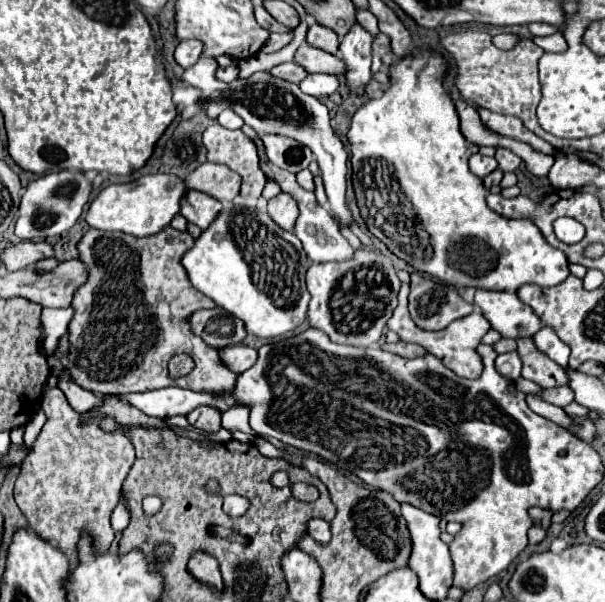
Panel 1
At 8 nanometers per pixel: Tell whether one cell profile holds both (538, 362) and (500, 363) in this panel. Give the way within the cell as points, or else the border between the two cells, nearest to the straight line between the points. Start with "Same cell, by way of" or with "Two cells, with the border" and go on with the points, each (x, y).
Two cells, with the border (516, 351), (519, 353), (519, 356), (522, 360), (521, 377)

